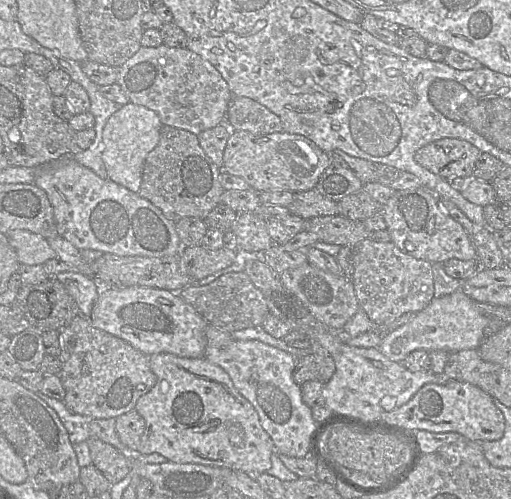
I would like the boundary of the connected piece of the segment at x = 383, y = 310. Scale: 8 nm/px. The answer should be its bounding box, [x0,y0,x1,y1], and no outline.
[351,238,433,327]

